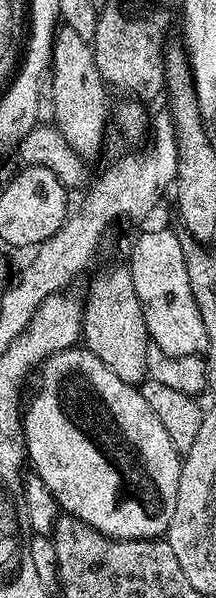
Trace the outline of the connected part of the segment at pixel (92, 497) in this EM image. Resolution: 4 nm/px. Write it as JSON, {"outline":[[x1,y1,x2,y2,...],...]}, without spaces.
{"outline":[[72,347,62,349,60,353,54,353,39,366,34,381,35,390,31,393,31,402,28,405,26,402,21,413,25,457,33,472,43,480,45,487,49,487,60,510,64,514,81,519,89,527,104,533,107,537,116,537,118,541,150,541,162,538,173,519,173,507,177,507,181,454,173,447,165,427,161,427,157,415,153,415,153,410,149,408,149,403,145,403,138,388,129,383,121,383,121,379,117,379,117,375,113,375,113,371,109,371,109,367,105,367,105,363,101,363,101,359,97,359,97,355,93,355,86,347]]}

